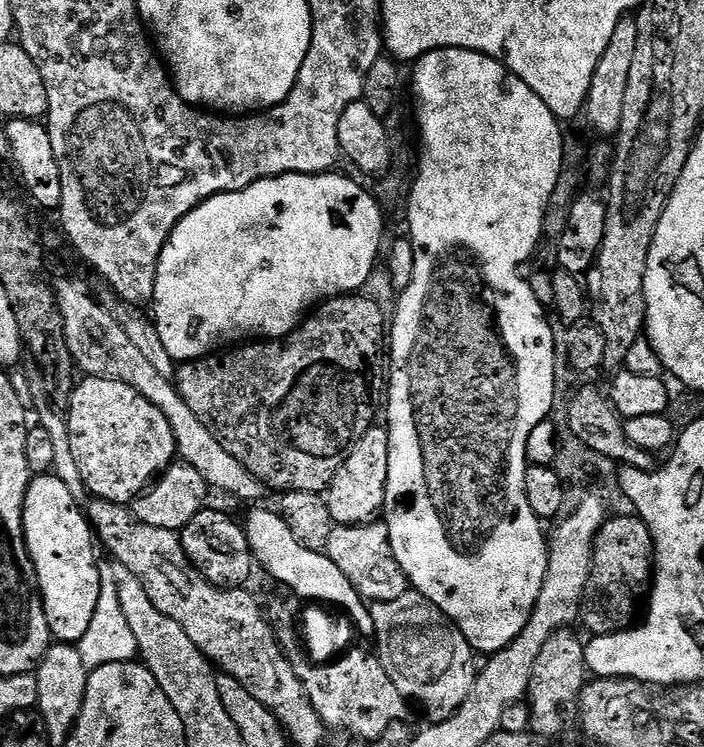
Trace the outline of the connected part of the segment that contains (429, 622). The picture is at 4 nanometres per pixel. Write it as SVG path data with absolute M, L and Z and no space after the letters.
M415 590L402 594L402 598L394 598L394 602L373 603L370 608L374 622L374 641L376 640L375 655L380 658L382 670L386 670L390 682L398 686L405 700L421 704L428 711L428 720L435 722L450 718L456 709L466 702L466 694L470 694L470 686L474 686L478 671L478 660L474 655L470 642L455 624L438 610L424 595Z

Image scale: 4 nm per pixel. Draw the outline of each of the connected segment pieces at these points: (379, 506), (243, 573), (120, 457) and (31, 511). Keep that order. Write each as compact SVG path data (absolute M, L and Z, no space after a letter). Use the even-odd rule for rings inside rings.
M384 426L368 428L366 434L362 434L359 442L352 447L326 490L333 525L371 524L383 513L389 452L388 429Z
M212 506L205 507L203 512L189 522L179 533L180 545L188 555L192 567L198 569L202 575L215 584L217 588L239 588L247 585L252 576L254 557L252 548L248 545L248 533L240 528L224 512L215 512Z
M97 376L81 381L66 401L70 450L74 450L78 474L82 474L85 489L95 499L131 505L177 459L170 422L154 402L142 398L126 382Z
M36 474L29 479L24 499L24 541L34 562L38 595L44 601L46 622L53 637L59 643L73 646L79 645L90 628L90 618L94 618L94 610L98 606L102 575L102 568L96 565L97 545L94 543L93 530L85 509L76 504L79 504L78 497L70 494L70 490L66 490L66 482L62 482L55 474Z

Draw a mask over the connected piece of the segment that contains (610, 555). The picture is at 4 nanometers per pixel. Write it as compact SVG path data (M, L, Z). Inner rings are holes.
M635 514L629 516L616 516L605 519L604 524L598 530L594 550L592 551L592 569L590 578L586 582L584 597L580 603L579 623L593 637L612 636L615 632L625 631L626 626L631 625L637 619L636 611L641 611L646 597L650 592L650 581L654 576L654 549L652 547L652 531L646 526L646 522Z

